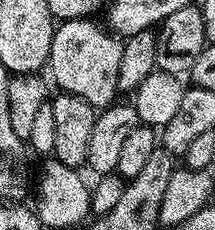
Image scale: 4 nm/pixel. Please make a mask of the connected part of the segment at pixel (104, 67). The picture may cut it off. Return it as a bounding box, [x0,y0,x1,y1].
[46,19,124,110]

